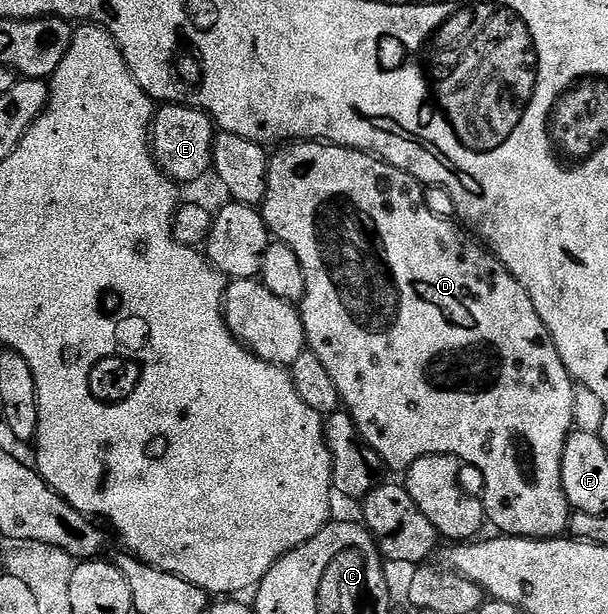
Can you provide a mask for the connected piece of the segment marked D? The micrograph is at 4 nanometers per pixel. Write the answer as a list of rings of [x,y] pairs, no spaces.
[[[320,140],[289,142],[277,151],[272,153],[269,162],[267,194],[259,211],[270,233],[291,246],[291,250],[295,250],[295,258],[299,258],[299,266],[303,266],[307,290],[301,299],[299,311],[308,351],[313,352],[323,366],[327,366],[327,374],[331,374],[331,382],[335,382],[335,390],[339,390],[341,395],[344,411],[351,414],[361,437],[368,442],[371,450],[375,450],[375,454],[379,454],[386,469],[408,470],[424,456],[455,456],[468,467],[470,464],[477,468],[478,474],[485,479],[485,514],[488,523],[494,524],[498,533],[526,536],[529,540],[564,537],[569,531],[571,509],[563,490],[561,467],[563,446],[570,432],[574,431],[575,381],[563,366],[563,358],[559,358],[559,350],[555,350],[555,342],[547,326],[543,326],[543,318],[539,318],[527,290],[523,290],[521,283],[504,264],[498,262],[496,255],[478,243],[468,231],[460,232],[453,220],[440,220],[431,214],[425,205],[425,188],[411,174],[378,160],[368,152],[326,144]]]

